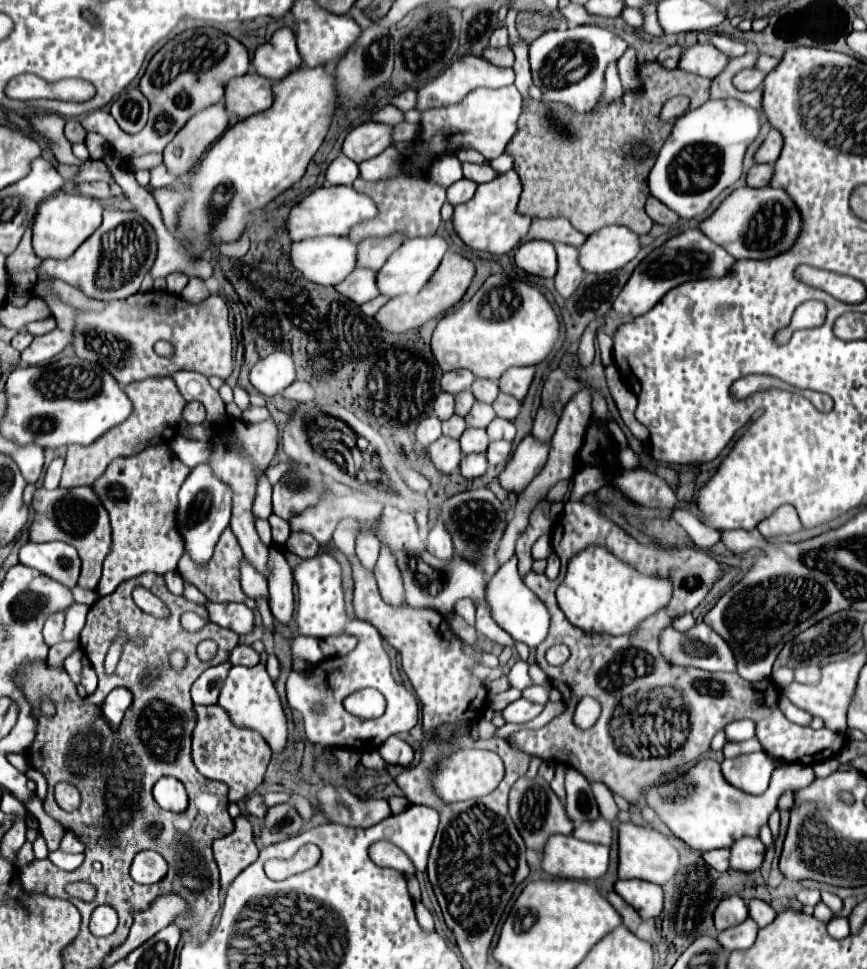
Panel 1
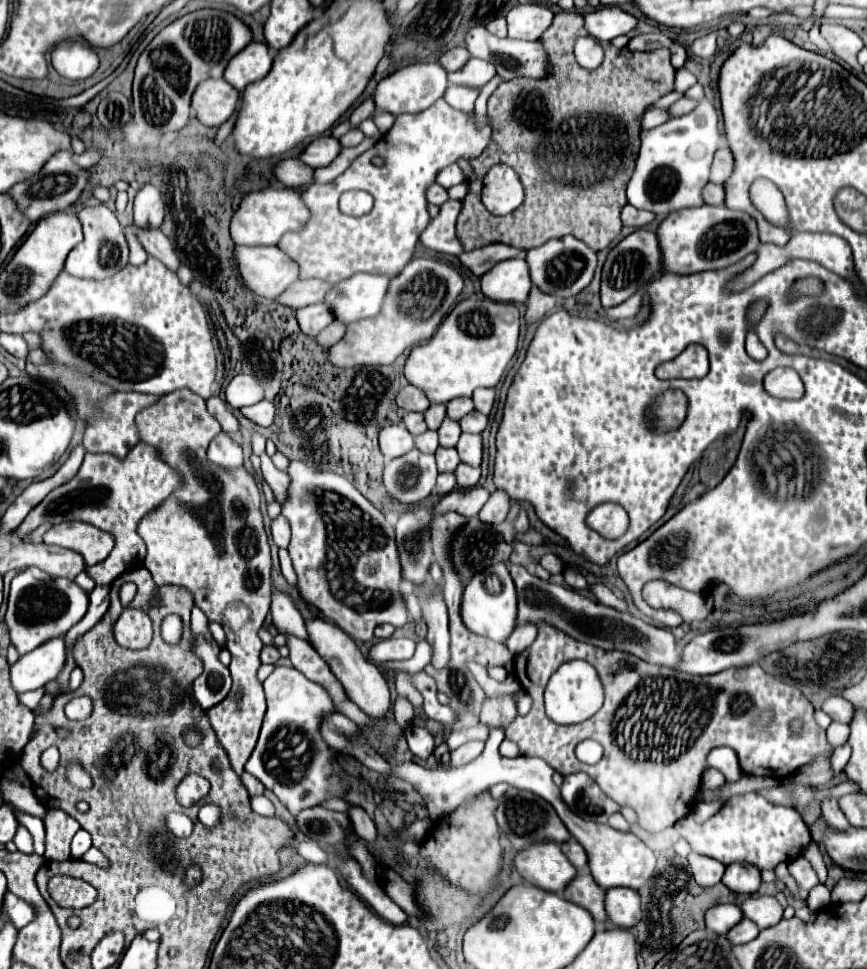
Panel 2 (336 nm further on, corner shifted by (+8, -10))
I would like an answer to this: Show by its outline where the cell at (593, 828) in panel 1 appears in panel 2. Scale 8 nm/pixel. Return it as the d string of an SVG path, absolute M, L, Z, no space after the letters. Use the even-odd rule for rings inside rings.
M571 837L567 843L563 843L561 849L563 849L563 853L567 855L567 859L575 863L577 869L581 869L583 865L587 865L587 853L585 853L585 849L583 849L573 837Z

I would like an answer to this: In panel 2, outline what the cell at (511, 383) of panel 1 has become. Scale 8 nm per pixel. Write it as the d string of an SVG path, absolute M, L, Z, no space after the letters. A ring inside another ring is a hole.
M477 389L473 393L473 401L475 401L475 409L489 415L495 403L495 389Z

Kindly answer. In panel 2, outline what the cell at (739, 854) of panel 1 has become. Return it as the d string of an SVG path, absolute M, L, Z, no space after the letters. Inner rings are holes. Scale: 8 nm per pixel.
M733 863L727 867L723 883L735 893L757 893L761 885L761 873L749 863Z

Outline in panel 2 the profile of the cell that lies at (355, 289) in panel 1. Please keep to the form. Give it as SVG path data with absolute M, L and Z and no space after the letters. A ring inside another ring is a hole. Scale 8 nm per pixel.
M315 303L315 305L307 305L303 309L297 309L299 327L305 335L311 335L311 337L315 337L333 319L335 319L335 315L327 303Z

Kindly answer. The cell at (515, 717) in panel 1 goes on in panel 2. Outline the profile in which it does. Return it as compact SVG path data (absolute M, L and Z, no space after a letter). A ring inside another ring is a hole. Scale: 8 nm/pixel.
M469 741L469 743L461 745L459 749L451 751L451 765L453 765L453 767L457 767L457 765L463 765L463 763L473 761L475 757L479 757L479 755L481 755L483 747L485 747L485 743L483 743L483 741Z

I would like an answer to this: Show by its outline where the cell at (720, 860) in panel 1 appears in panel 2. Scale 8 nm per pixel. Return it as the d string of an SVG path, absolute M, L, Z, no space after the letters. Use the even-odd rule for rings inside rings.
M697 853L689 855L689 865L691 865L695 881L701 887L717 885L721 881L723 873L725 873L725 865L721 861L711 859L711 857L703 857L703 855L697 855Z

